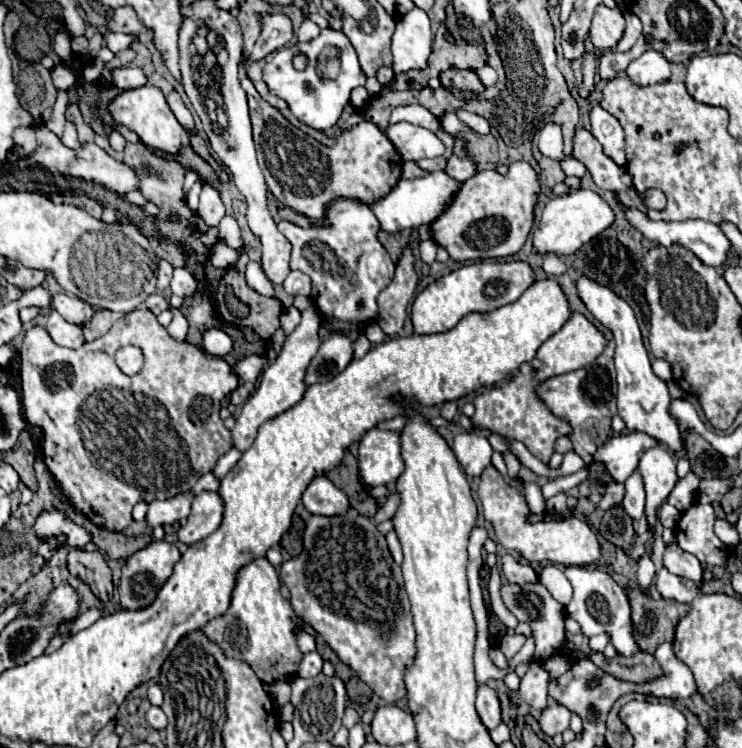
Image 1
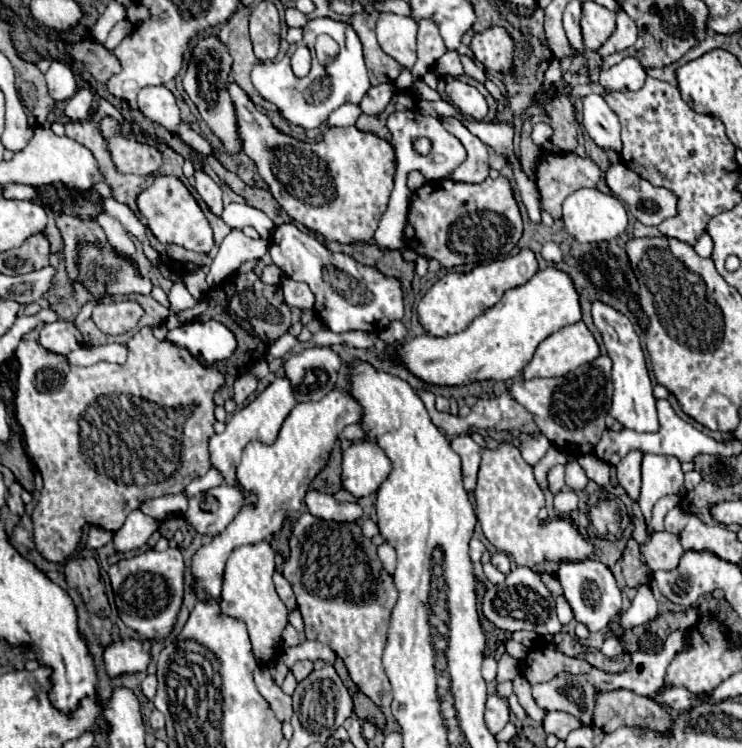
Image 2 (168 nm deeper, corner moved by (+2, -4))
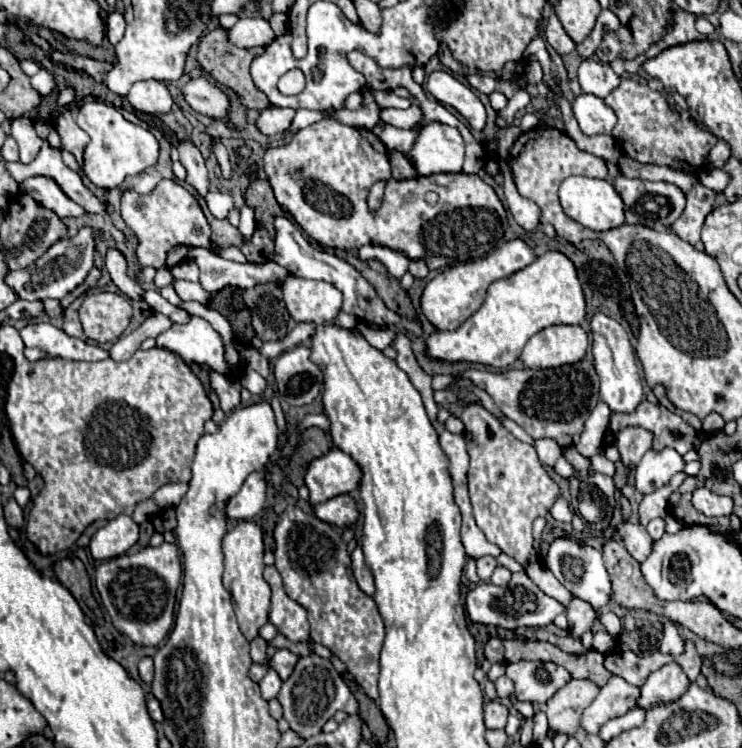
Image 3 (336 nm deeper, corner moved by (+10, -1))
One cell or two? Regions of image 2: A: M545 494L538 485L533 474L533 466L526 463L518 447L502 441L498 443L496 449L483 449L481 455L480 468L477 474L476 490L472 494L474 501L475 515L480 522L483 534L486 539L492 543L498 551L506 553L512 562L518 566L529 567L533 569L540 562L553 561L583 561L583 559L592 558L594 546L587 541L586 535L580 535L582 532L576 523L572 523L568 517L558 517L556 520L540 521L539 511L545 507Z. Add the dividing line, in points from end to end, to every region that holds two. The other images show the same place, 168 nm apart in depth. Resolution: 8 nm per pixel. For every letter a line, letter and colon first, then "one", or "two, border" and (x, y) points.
A: one

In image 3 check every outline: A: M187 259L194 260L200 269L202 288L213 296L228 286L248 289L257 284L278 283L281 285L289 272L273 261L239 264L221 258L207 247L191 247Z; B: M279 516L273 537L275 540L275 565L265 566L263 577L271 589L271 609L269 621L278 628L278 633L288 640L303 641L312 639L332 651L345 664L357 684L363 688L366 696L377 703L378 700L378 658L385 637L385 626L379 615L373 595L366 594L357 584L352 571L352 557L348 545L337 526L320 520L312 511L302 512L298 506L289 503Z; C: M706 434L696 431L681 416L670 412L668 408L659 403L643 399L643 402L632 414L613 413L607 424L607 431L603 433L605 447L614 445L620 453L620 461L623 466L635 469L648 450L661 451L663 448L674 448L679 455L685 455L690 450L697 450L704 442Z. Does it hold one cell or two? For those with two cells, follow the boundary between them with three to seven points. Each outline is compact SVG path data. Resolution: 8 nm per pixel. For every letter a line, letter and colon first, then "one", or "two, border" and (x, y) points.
A: one
B: two, border (275, 564), (284, 590), (305, 609), (309, 638)
C: two, border (614, 444), (613, 441), (617, 434), (624, 427), (637, 426), (650, 433), (651, 448)

